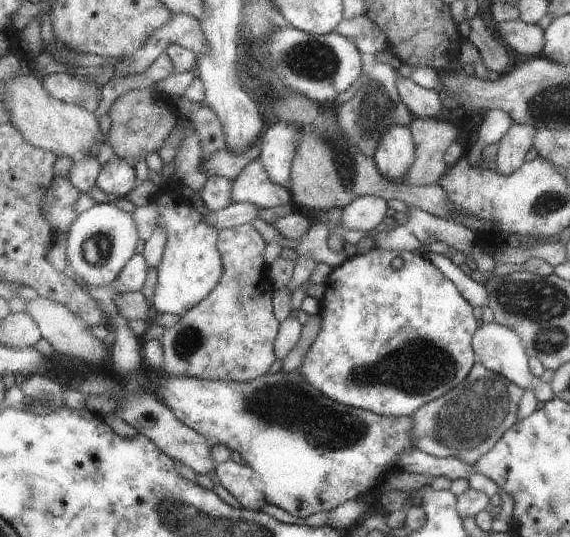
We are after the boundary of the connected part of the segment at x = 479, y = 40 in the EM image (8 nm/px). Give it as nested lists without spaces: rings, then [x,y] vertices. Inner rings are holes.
[[[475,16],[470,23],[470,34],[468,39],[477,49],[487,70],[495,71],[503,75],[511,69],[509,63],[509,51],[503,45],[501,39],[485,24],[485,19]]]

